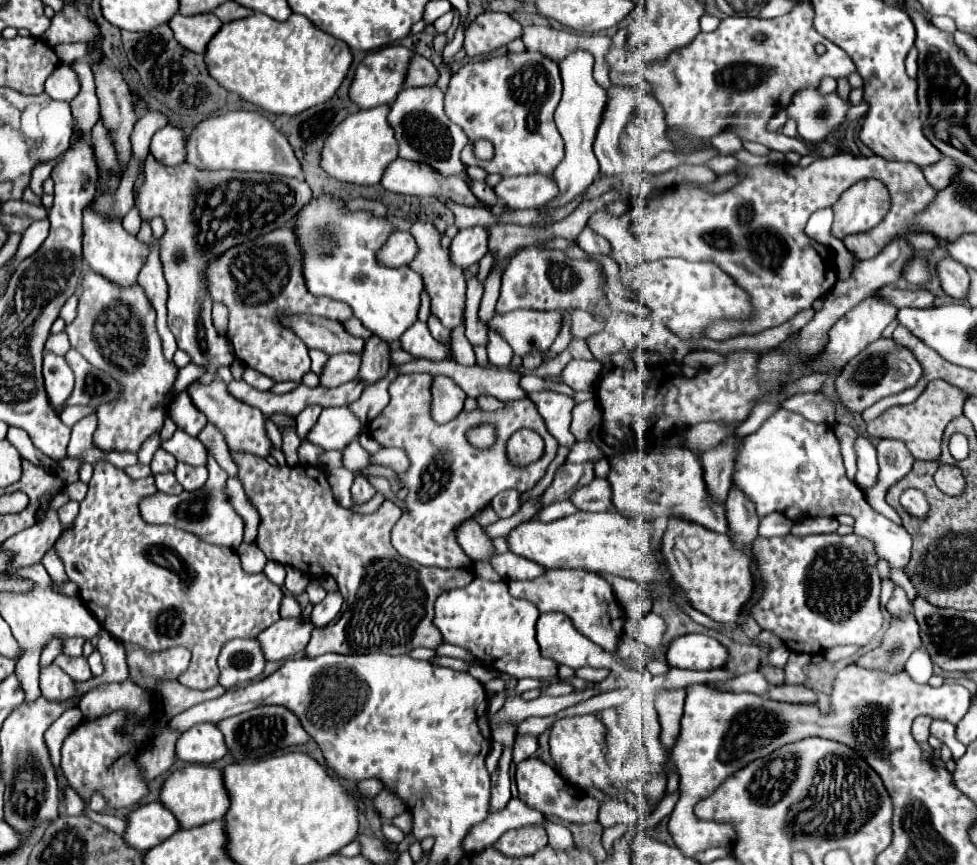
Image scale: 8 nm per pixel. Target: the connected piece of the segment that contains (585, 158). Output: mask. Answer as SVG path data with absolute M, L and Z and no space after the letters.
M576 49L574 53L568 53L564 59L560 59L564 93L562 93L562 101L556 109L554 119L566 145L566 157L556 167L556 173L554 173L554 181L558 181L560 185L560 195L554 201L546 203L544 207L558 207L572 201L576 195L586 191L590 183L600 175L600 163L592 151L592 145L594 145L596 129L606 105L606 91L594 81L592 69L594 69L594 57L584 49Z

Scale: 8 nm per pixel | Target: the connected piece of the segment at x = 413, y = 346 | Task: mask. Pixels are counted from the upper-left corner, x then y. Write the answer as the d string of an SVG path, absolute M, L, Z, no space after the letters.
M416 321L412 327L408 327L400 337L400 341L402 341L402 349L418 357L432 361L442 361L446 357L446 349L432 337L428 325L422 321Z

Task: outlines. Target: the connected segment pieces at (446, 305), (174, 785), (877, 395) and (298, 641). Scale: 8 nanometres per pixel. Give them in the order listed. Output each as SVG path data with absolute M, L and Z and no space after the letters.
M416 221L412 225L412 235L420 247L418 255L414 257L414 261L410 263L410 267L414 271L422 273L424 285L430 293L432 299L432 313L440 317L442 325L446 329L454 329L456 325L460 325L462 321L462 313L464 313L464 301L466 301L466 279L464 279L464 271L456 269L450 261L448 261L448 251L440 247L440 233L434 229L432 223L428 221Z
M186 765L184 769L176 769L160 789L160 803L170 809L170 813L180 823L180 829L192 829L210 821L218 821L224 817L230 799L222 785L222 771L208 765Z
M880 337L878 341L862 349L854 359L850 359L842 373L836 377L836 399L846 411L862 413L876 401L888 395L896 395L908 387L914 387L920 377L922 367L912 357L912 353L908 353L908 349L898 349L898 345L892 339Z
M280 619L266 631L258 635L260 649L266 661L282 661L300 653L314 627L310 623L302 623L300 619Z

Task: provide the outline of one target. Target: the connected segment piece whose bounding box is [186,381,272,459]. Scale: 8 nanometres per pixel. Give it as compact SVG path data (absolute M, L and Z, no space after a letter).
M212 381L210 385L188 385L186 389L194 401L194 405L208 417L210 423L218 427L218 431L224 435L228 449L234 453L252 453L256 457L266 459L272 451L272 441L266 435L266 417L260 413L260 409L246 405L244 401L236 399L224 381Z

